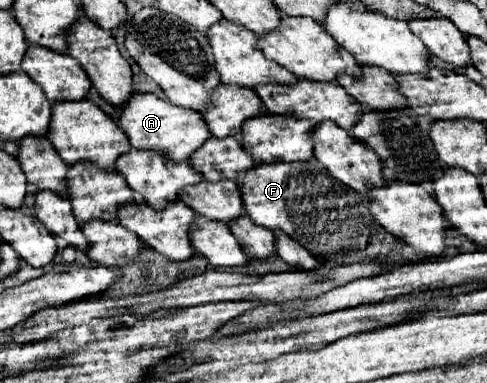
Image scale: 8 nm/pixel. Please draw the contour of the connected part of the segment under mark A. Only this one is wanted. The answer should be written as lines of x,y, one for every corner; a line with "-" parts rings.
134,93
130,97
130,103
126,103
122,115
120,115
120,127
132,139
134,149
152,149
174,163
188,161
190,155
204,145
204,141
210,137
208,125
202,119
202,115
194,109
184,109
178,105
172,105
168,101
158,99
152,93

